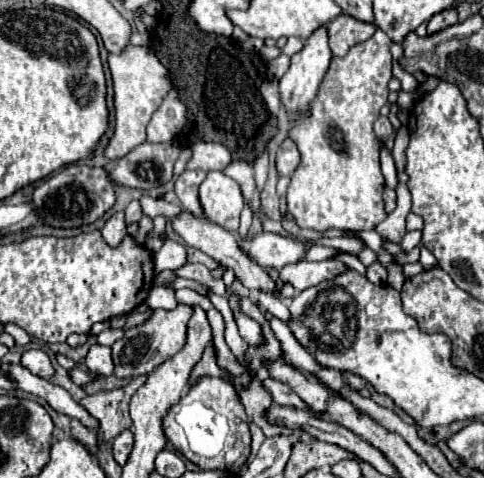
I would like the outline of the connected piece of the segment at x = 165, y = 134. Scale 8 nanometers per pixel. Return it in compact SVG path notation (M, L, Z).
M171 89L147 125L147 141L149 143L171 141L175 133L183 129L185 115L187 115L185 105L181 105L181 101L177 99L177 91Z

